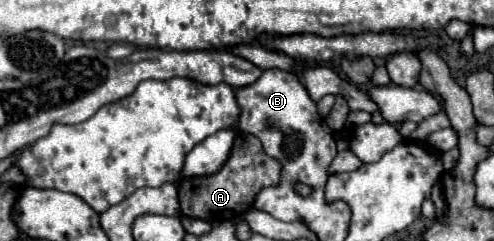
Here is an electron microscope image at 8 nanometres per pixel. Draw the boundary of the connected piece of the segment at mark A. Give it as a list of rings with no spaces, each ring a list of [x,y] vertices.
[[[239,132],[229,160],[217,174],[181,180],[181,184],[179,184],[181,212],[183,212],[183,216],[201,218],[207,222],[223,222],[227,218],[235,218],[253,206],[255,196],[263,188],[279,184],[281,170],[283,170],[281,162],[267,156],[261,142],[255,136]]]

